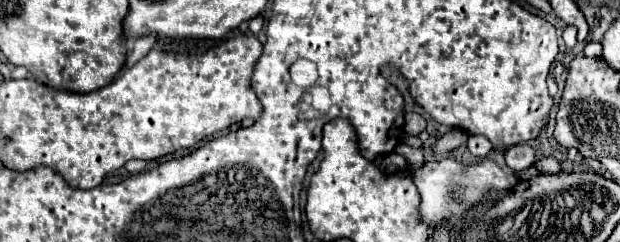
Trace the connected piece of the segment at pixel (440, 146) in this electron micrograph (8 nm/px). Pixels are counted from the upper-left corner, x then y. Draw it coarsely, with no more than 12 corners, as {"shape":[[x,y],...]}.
{"shape":[[452,130],[430,146],[434,154],[446,154],[466,144],[468,134]]}

